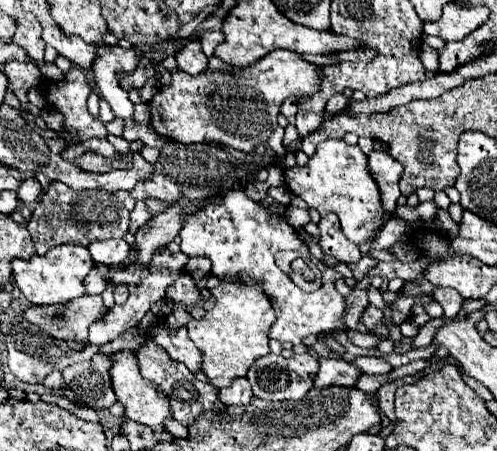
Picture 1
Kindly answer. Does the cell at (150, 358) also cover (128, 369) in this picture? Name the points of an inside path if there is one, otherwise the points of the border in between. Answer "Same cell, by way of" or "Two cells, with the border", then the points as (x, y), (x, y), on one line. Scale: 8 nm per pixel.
Two cells, with the border (134, 352), (142, 378), (155, 382), (166, 392), (166, 396), (171, 398), (170, 408), (173, 418)

